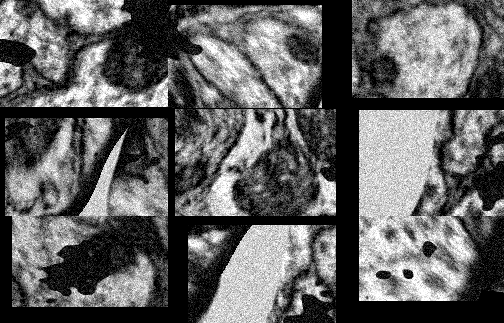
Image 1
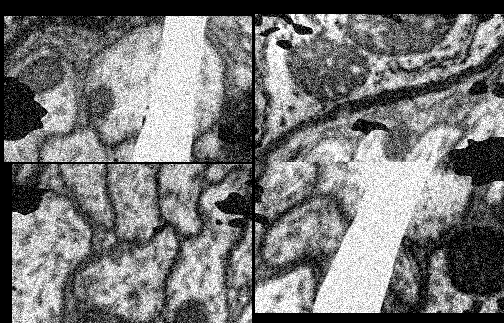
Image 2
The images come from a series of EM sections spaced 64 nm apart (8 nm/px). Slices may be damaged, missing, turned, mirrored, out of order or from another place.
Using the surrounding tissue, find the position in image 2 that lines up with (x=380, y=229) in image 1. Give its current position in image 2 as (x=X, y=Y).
(x=18, y=238)

